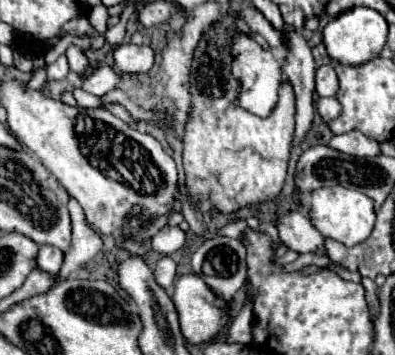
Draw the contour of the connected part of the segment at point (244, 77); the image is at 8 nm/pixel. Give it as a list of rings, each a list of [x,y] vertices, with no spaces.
[[[234,33],[230,53],[234,57],[232,61],[232,77],[240,83],[238,91],[238,105],[242,105],[246,111],[268,117],[274,111],[274,105],[278,103],[278,89],[284,81],[282,77],[282,61],[278,61],[268,47],[262,47],[252,35],[248,33]]]

